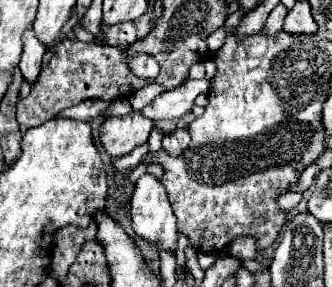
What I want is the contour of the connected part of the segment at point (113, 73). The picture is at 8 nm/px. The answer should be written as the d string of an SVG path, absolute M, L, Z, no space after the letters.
M64 39L60 41L54 57L46 65L46 69L40 71L38 81L32 87L32 93L26 99L20 99L16 105L16 117L18 123L26 127L36 127L52 117L56 117L60 111L78 105L84 99L118 99L118 97L130 97L132 89L142 89L148 85L150 79L140 79L132 75L132 69L128 67L126 49L120 51L110 45L102 43L82 43Z

